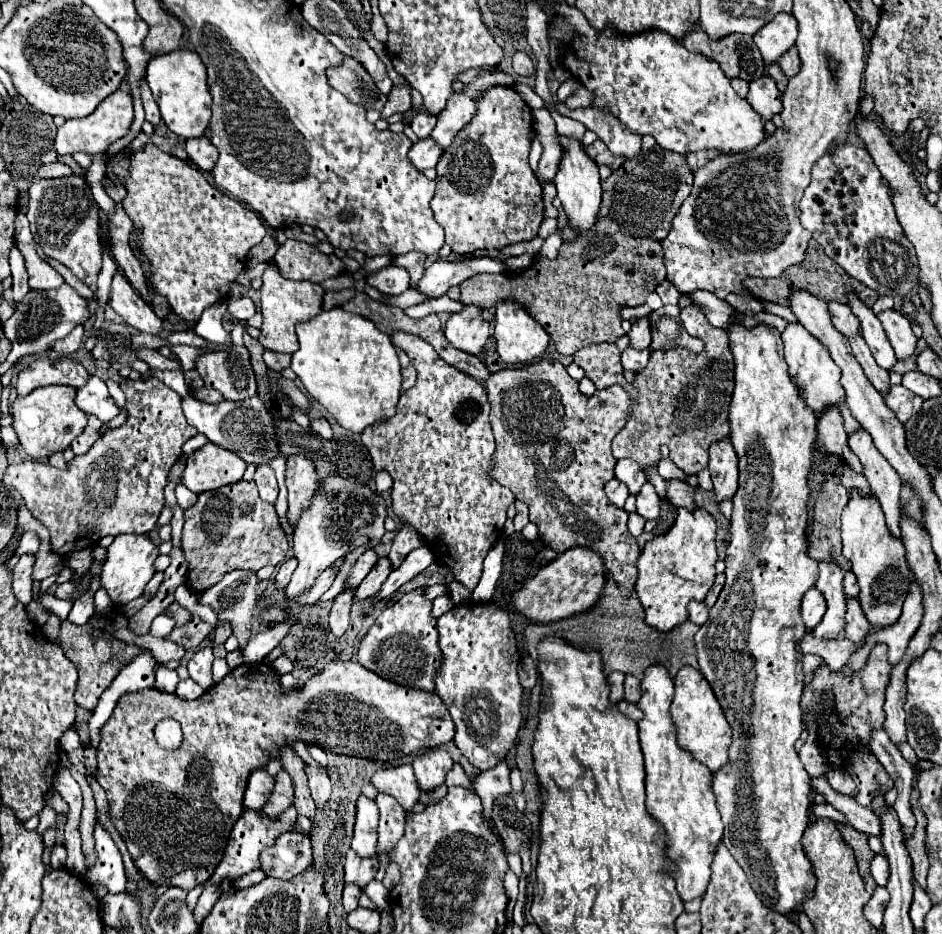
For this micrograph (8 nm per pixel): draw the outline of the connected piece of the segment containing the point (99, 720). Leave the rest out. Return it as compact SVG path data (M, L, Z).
M144 650L134 662L130 662L112 682L112 686L102 694L96 710L92 712L90 718L90 746L94 750L98 750L100 744L100 728L104 726L106 718L112 714L112 708L116 706L118 698L126 692L136 692L136 690L144 690L144 688L152 688L154 686L154 674L152 668L156 666L156 660L152 658L152 652Z

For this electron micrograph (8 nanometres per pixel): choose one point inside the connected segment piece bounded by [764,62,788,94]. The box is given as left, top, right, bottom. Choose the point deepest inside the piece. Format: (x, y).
(773, 70)

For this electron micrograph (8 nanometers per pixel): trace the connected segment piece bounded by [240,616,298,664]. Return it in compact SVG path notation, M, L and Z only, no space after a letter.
M294 616L290 622L284 622L284 624L278 624L276 628L268 630L268 632L260 632L260 634L254 634L250 636L246 648L242 648L242 660L246 664L252 664L252 662L262 662L262 658L266 654L270 654L278 644L280 640L290 632L290 626L296 622L298 618Z

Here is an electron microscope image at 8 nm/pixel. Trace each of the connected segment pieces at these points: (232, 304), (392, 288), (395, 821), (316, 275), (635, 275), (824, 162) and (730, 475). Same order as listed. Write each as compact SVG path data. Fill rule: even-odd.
M240 296L240 298L228 300L228 312L238 320L248 320L256 314L256 306L248 296Z
M386 266L378 272L370 272L370 274L364 276L364 280L370 286L374 286L376 290L380 290L382 294L388 294L388 296L402 294L404 290L410 288L410 276L400 266Z
M378 794L376 804L380 808L376 854L388 856L404 834L404 810L398 802L394 802L394 798L388 798L388 794Z
M286 240L274 256L280 274L288 280L322 282L344 272L344 262L334 254L322 254L312 244Z
M660 146L640 150L634 158L626 160L618 170L610 174L610 178L602 182L602 206L598 210L598 218L592 230L582 232L568 244L564 242L558 250L558 256L550 262L544 262L544 258L536 258L528 270L518 274L510 274L510 272L478 274L474 278L464 280L460 284L460 292L462 292L460 300L478 304L482 308L492 308L500 300L520 302L542 324L542 328L554 340L562 356L574 356L578 350L582 350L588 344L616 342L624 334L620 326L622 322L620 308L622 306L634 308L644 304L646 296L654 292L656 286L666 278L664 262L660 258L662 254L660 242L668 234L680 204L690 194L690 188L692 188L692 170L688 168L684 154L676 154Z
M842 142L832 146L828 154L816 160L812 168L812 182L804 190L800 200L800 224L812 232L812 238L824 248L824 252L852 278L860 280L868 288L876 290L882 296L906 296L916 284L916 252L912 244L904 238L900 230L900 222L896 218L890 190L882 182L880 172L876 170L872 158L864 148L858 148L850 142Z
M730 438L718 440L708 448L710 462L708 470L714 482L714 494L718 500L732 498L738 486L738 470L736 470L736 452L732 448Z

